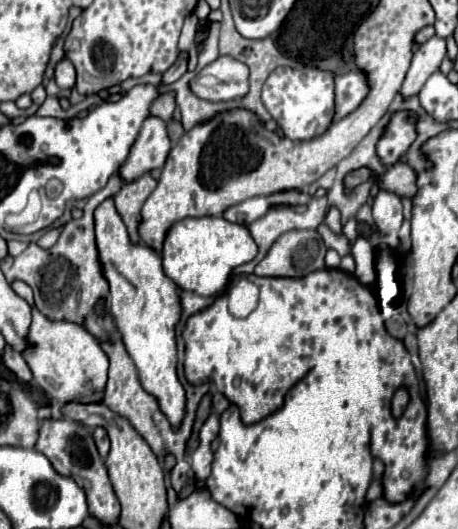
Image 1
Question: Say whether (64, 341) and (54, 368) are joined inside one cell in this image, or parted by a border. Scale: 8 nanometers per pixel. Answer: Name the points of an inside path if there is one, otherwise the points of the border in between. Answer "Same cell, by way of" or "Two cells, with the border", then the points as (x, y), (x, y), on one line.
Same cell, by way of (62, 356)

